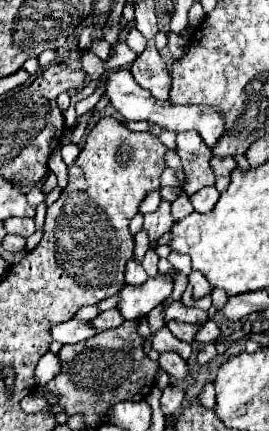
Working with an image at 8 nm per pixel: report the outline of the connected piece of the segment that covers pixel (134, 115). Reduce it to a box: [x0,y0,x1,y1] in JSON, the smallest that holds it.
[106,71,224,149]

